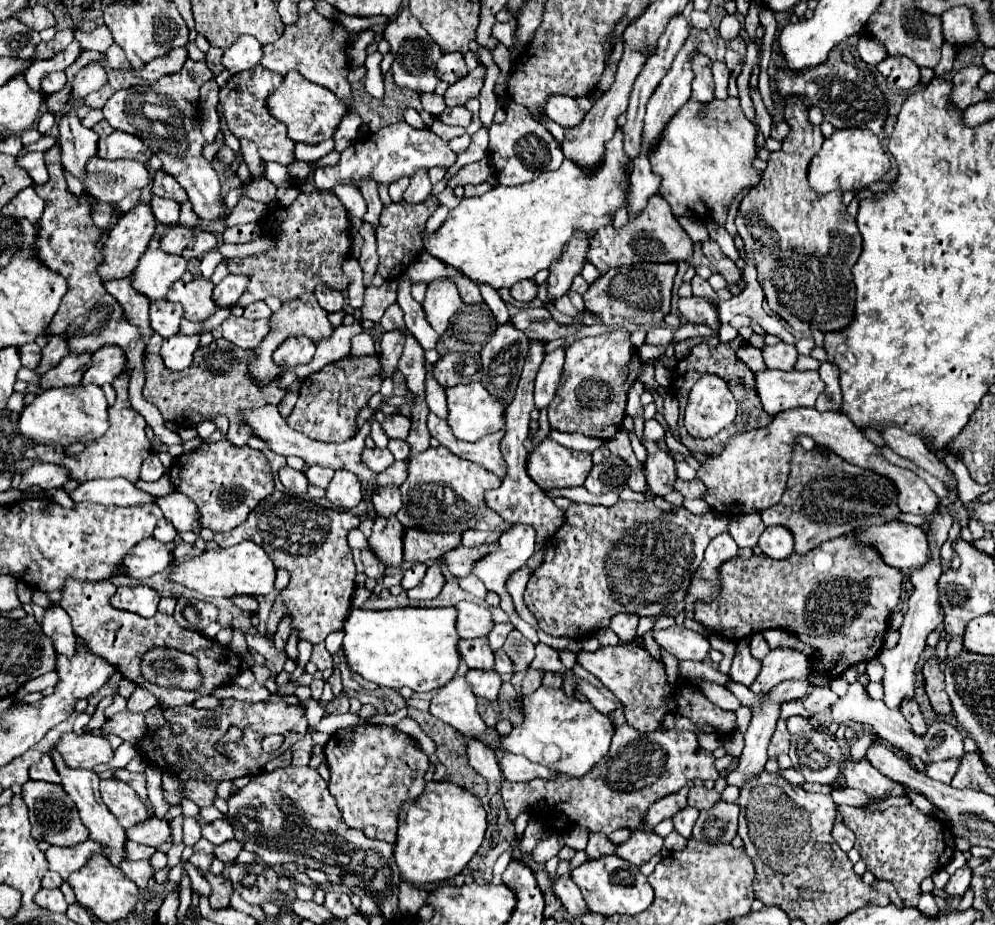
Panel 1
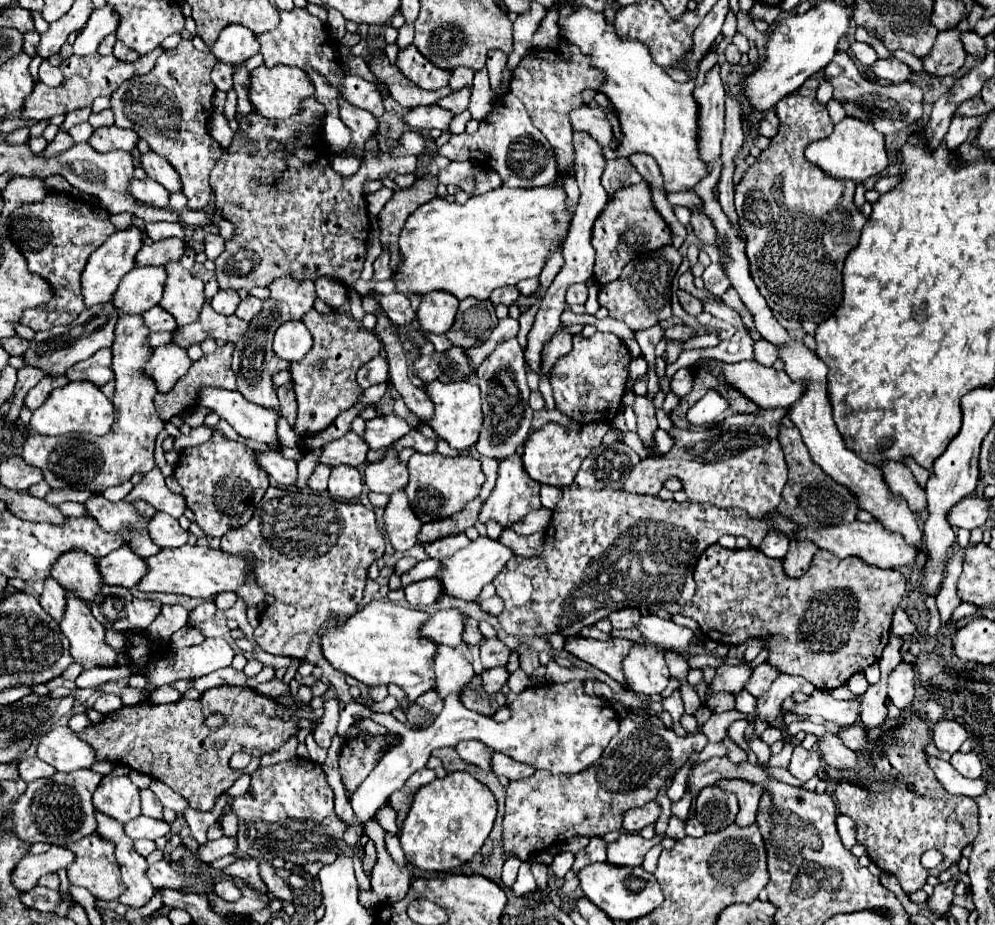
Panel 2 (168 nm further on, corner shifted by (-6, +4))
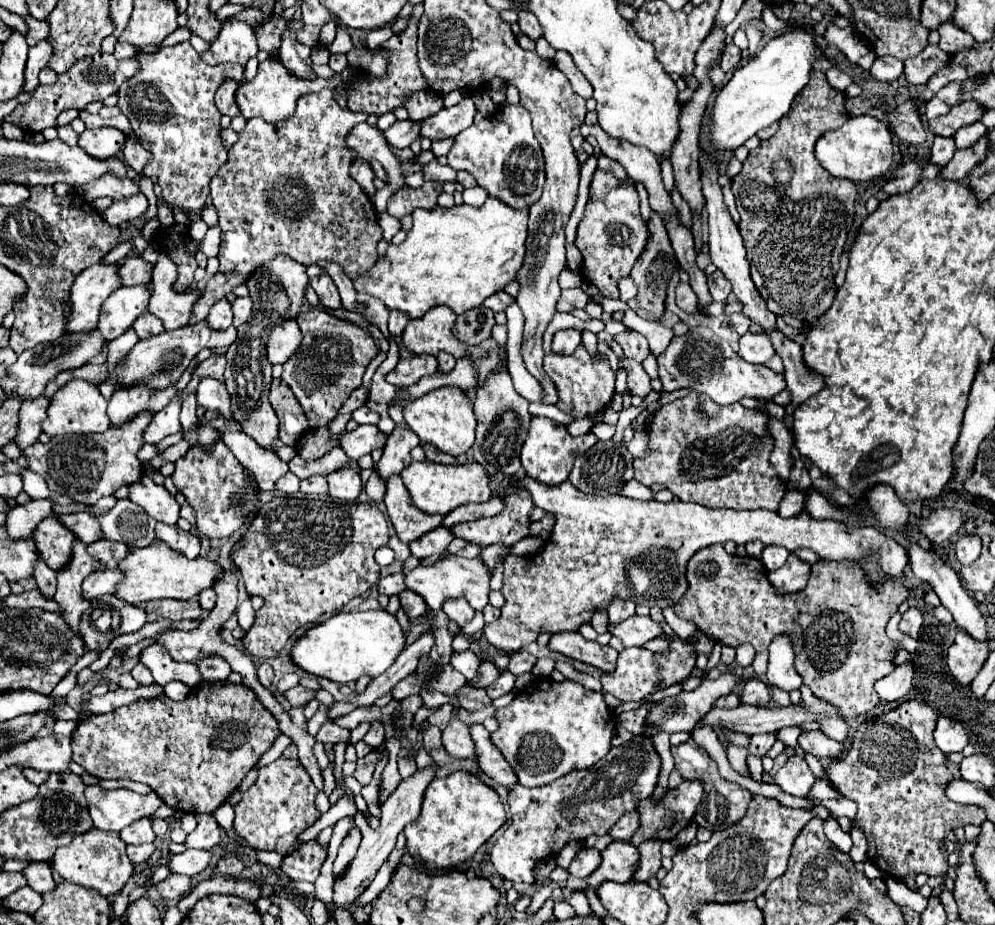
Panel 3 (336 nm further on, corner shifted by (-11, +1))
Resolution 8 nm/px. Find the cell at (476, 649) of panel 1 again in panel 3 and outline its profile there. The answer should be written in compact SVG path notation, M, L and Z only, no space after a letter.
M447 600L445 604L443 604L443 612L451 618L451 620L455 620L459 626L465 626L467 622L471 622L473 620L473 616L475 616L475 610L465 602L465 600Z

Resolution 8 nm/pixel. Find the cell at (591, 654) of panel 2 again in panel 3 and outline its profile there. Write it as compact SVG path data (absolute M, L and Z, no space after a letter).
M579 632L553 634L549 648L555 650L555 652L561 652L561 654L573 658L573 660L595 666L603 672L613 672L615 660L619 656L619 652L615 648L611 648L609 644L601 646L599 642L589 642Z

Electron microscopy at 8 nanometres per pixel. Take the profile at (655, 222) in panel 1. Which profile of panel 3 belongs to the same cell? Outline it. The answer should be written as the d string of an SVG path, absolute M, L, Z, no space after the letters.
M595 170L591 180L591 196L585 206L583 220L577 228L575 246L583 254L585 280L609 298L619 298L619 280L629 276L635 260L643 254L649 240L647 222L639 212L639 194L633 182L621 182L611 172Z

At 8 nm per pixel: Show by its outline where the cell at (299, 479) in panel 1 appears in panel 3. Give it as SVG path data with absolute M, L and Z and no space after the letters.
M223 430L221 438L241 462L241 466L253 472L259 490L275 490L277 480L289 472L287 462L283 462L275 450L259 448L259 444L255 444L255 440L251 440L251 436L245 432Z

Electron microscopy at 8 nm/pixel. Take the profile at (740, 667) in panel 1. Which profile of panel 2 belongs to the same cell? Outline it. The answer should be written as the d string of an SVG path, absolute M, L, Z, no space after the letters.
M742 663L742 665L720 665L716 669L716 677L712 679L710 683L710 691L712 693L720 693L720 691L726 691L726 693L740 693L746 685L746 677L750 677L752 669L748 667L748 663Z

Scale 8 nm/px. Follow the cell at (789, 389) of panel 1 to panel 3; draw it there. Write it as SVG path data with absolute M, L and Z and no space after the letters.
M691 328L685 336L673 338L669 348L657 358L659 362L659 380L667 392L679 388L691 388L699 394L711 396L713 402L719 406L727 406L739 402L743 398L757 398L757 400L773 400L779 392L787 388L783 374L771 372L767 366L755 366L745 362L739 354L731 350L731 346L719 340L709 328Z

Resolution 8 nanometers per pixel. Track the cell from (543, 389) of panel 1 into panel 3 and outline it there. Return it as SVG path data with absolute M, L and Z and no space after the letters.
M561 330L553 336L553 352L575 352L581 344L581 332L577 330Z

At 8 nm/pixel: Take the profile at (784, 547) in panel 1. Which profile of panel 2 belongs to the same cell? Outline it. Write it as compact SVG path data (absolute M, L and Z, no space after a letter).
M768 533L764 537L764 541L760 543L760 551L766 555L766 557L772 557L772 559L782 559L786 555L786 549L788 549L788 543L786 537L782 537L780 533Z

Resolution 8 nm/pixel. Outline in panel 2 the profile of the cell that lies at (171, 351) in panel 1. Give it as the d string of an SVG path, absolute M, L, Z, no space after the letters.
M168 343L152 351L152 357L142 367L142 373L154 381L158 393L168 393L174 389L176 381L188 371L190 365L192 361L188 359L186 351L178 349L174 343Z

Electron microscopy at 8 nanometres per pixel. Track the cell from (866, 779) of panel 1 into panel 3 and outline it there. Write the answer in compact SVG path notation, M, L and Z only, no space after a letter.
M803 732L799 736L799 746L805 752L811 752L817 758L837 758L843 752L843 744L831 740L823 732Z

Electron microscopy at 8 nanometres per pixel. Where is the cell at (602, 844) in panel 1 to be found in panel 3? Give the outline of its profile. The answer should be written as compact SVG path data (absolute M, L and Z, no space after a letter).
M581 848L581 852L573 858L569 872L575 878L587 878L591 876L591 872L595 872L601 864L601 852L595 848Z

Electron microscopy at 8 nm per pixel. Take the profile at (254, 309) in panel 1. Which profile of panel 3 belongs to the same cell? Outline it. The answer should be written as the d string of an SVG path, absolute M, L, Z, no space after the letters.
M237 298L233 302L233 314L235 314L235 320L233 320L233 326L241 326L253 312L253 304L249 298Z

